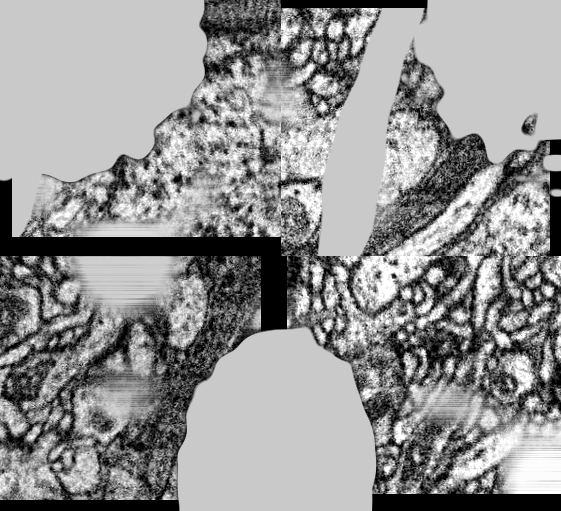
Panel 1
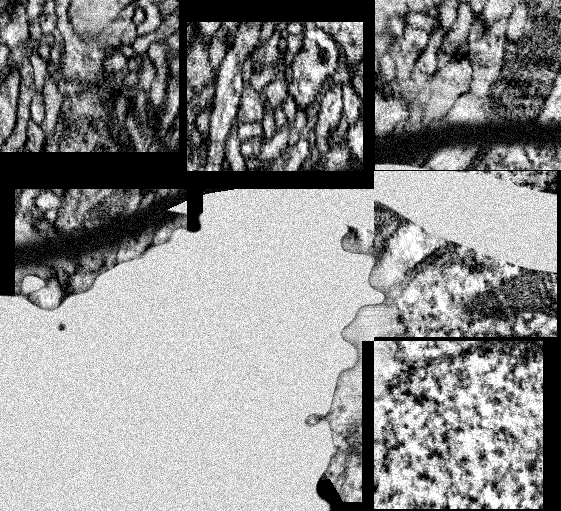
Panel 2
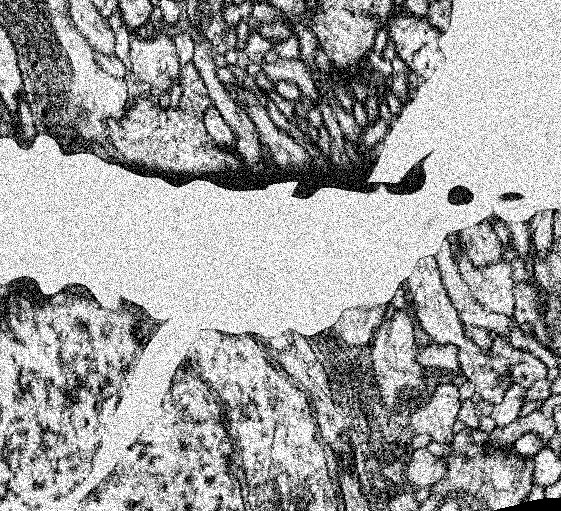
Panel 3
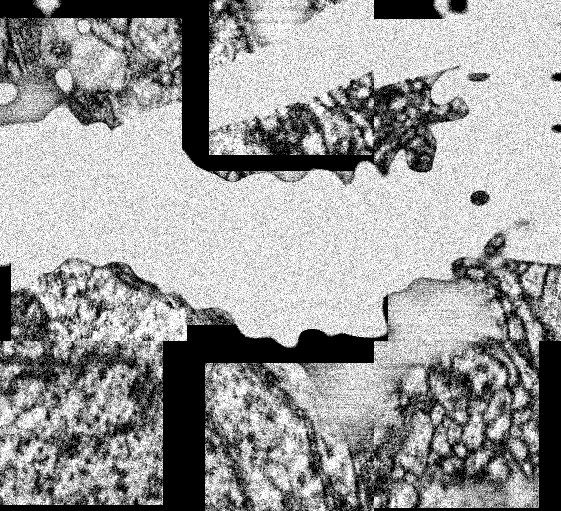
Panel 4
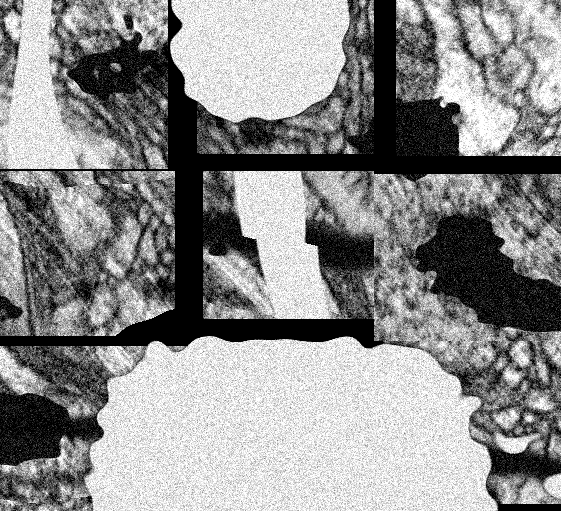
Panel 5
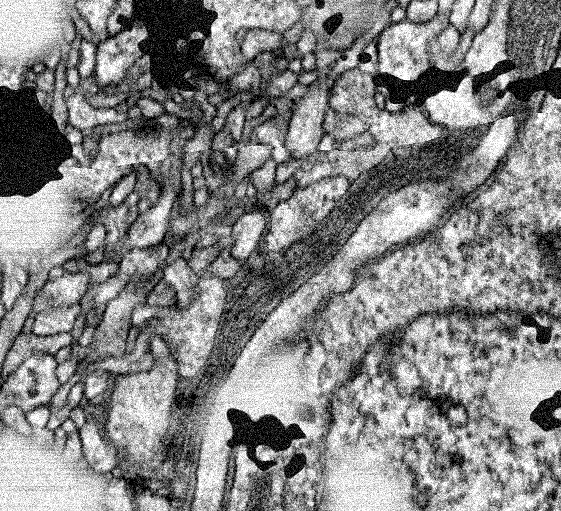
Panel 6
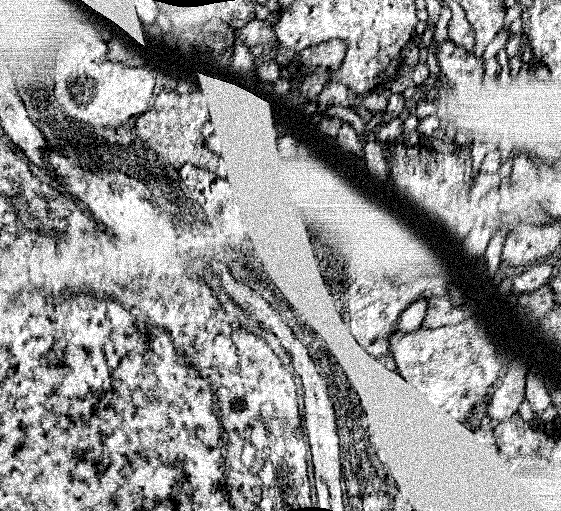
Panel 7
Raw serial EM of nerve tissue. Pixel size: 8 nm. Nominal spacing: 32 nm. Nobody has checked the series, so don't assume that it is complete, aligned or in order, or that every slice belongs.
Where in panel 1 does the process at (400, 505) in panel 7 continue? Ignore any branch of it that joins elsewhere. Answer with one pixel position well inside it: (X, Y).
(82, 478)

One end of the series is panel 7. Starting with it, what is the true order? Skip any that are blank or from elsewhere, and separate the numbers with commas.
7, 6, 5, 4, 3, 2, 1

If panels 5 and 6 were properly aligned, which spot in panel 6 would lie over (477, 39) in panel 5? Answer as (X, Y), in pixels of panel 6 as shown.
(479, 16)

